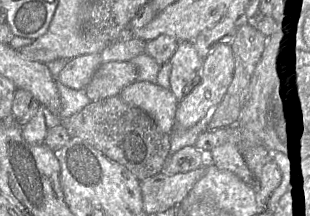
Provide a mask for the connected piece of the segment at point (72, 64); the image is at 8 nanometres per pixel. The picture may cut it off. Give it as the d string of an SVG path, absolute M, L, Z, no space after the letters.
M99 53L74 57L68 60L57 81L74 90L85 89L101 64Z

